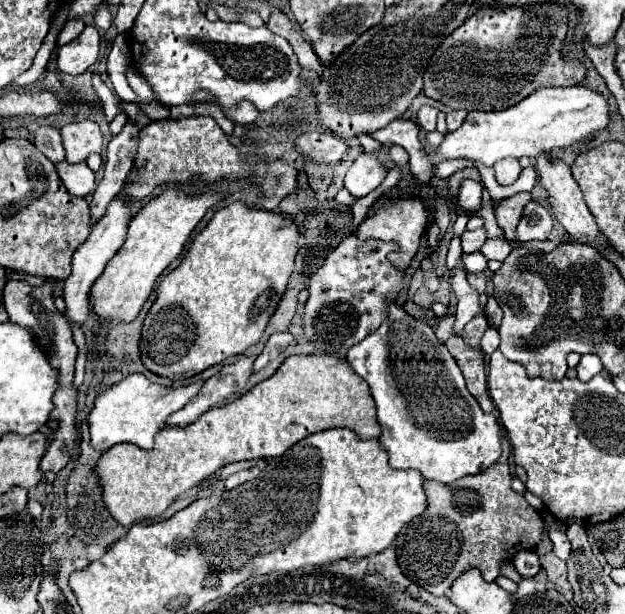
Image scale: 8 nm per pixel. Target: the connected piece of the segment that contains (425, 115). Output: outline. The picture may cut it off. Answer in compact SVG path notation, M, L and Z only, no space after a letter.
M422 106L422 108L418 110L418 124L420 124L426 132L436 130L436 114L438 114L436 108L432 108L432 106Z

